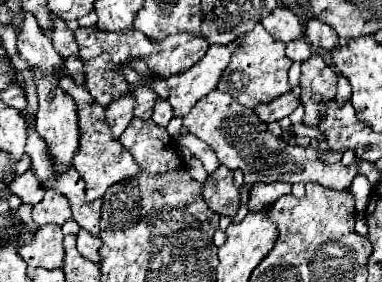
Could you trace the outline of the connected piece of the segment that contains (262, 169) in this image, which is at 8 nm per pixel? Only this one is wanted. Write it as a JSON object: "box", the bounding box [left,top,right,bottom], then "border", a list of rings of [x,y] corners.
{"box":[183,99,357,223],"border":[[[233,99],[233,107],[193,107],[185,117],[183,117],[183,125],[197,135],[199,139],[203,139],[219,157],[221,165],[229,167],[229,169],[241,169],[243,171],[243,187],[241,191],[241,209],[231,217],[231,223],[237,223],[243,219],[243,215],[247,215],[247,187],[253,183],[273,183],[273,181],[285,181],[285,183],[319,183],[327,189],[347,189],[353,181],[353,177],[357,175],[357,167],[355,165],[341,165],[341,163],[333,163],[333,165],[325,165],[317,151],[313,147],[291,147],[287,143],[283,143],[279,137],[269,135],[267,133],[267,125],[245,105],[237,103]]]}

